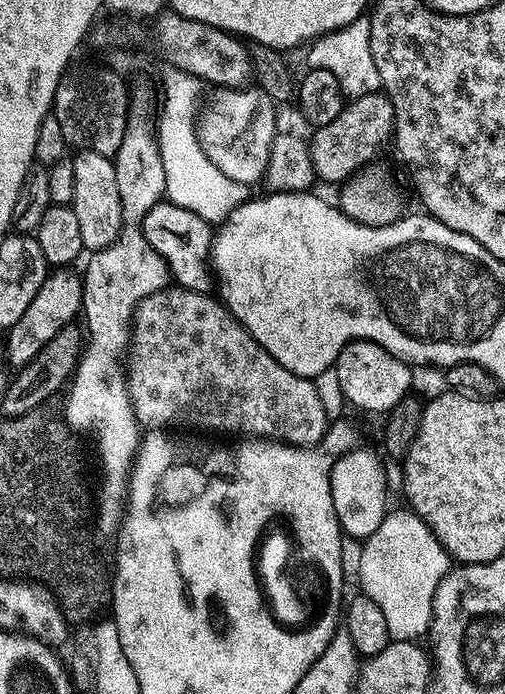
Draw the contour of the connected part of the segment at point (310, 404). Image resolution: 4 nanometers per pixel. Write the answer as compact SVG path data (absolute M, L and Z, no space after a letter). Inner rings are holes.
M169 286L167 288L163 288L162 290L158 290L154 293L153 296L147 296L145 300L141 301L139 305L136 307L136 312L132 315L132 330L130 333L130 343L128 345L128 349L126 351L126 375L128 377L128 397L132 400L132 409L136 411L136 422L137 424L143 426L148 430L164 430L169 426L167 424L172 424L175 420L181 420L184 424L189 424L192 428L209 428L212 432L244 432L240 434L251 434L256 438L271 438L273 440L279 440L288 446L316 446L323 441L329 427L330 427L330 415L328 416L328 412L324 409L324 400L320 397L320 392L315 388L313 381L306 376L299 376L298 374L294 374L288 368L283 368L281 364L276 361L276 359L268 353L261 344L256 341L247 330L245 330L240 323L237 322L235 318L232 317L232 313L228 311L227 308L224 307L223 303L215 295L209 294L208 292L195 292L194 290L190 290L189 288L181 288L179 286Z

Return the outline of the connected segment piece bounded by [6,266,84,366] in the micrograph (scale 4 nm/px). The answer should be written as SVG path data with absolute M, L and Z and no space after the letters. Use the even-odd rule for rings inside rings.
M64 266L59 270L49 271L48 276L38 286L38 294L34 294L34 302L23 312L22 318L14 322L14 326L8 329L8 353L6 359L9 365L23 366L29 364L34 357L62 330L67 324L73 323L81 315L84 303L84 282L79 271ZM76 316L76 317L75 317Z

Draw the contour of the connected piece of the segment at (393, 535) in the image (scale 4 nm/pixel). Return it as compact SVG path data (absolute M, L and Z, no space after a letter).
M411 510L405 512L389 511L382 526L374 530L367 540L363 541L360 552L360 584L363 595L374 598L378 602L382 614L386 617L386 630L390 630L392 640L419 641L419 636L427 637L432 626L432 607L436 587L450 571L450 557L446 549L438 542L438 538L428 529L426 522Z

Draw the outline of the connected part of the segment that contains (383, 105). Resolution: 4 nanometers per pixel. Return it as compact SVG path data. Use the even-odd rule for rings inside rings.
M383 91L371 92L357 100L348 100L342 114L338 114L334 122L326 122L326 126L311 133L313 136L308 144L308 153L317 181L325 180L328 184L340 186L357 175L367 165L364 163L379 150L380 143L387 136L389 139L393 135L395 122L394 105Z

